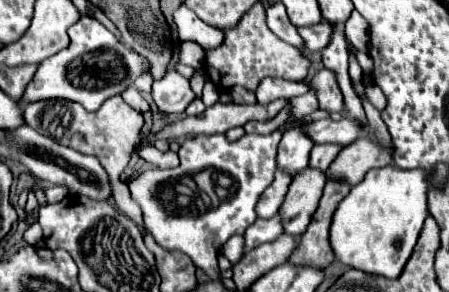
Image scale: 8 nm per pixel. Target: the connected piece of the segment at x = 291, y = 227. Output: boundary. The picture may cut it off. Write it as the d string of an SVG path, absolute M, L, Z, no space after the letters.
M308 167L294 175L290 193L286 195L286 201L280 209L282 217L286 217L284 221L286 233L298 237L306 231L306 225L310 223L314 211L318 209L324 185L326 185L326 173L320 169Z

